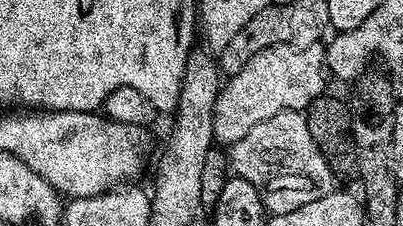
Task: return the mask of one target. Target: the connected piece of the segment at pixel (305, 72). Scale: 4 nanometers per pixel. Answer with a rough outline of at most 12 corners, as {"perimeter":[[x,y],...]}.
{"perimeter":[[280,43],[228,76],[213,138],[238,143],[326,90],[327,51]]}

